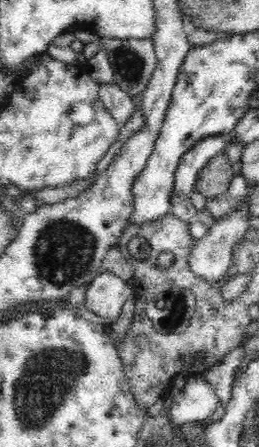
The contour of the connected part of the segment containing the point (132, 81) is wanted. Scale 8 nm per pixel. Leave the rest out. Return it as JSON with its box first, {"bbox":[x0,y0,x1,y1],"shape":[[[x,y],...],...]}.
{"bbox":[98,36,158,95],"shape":[[[100,36],[98,41],[100,41],[100,47],[105,48],[110,65],[114,70],[114,83],[119,85],[122,91],[128,95],[143,94],[153,77],[156,63],[158,63],[152,38],[122,41],[121,39],[108,39]]]}

